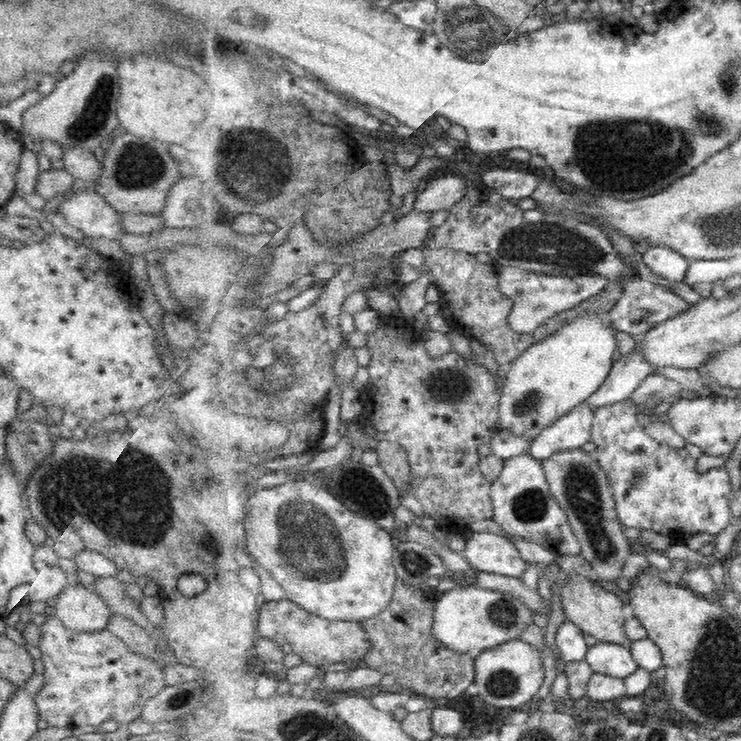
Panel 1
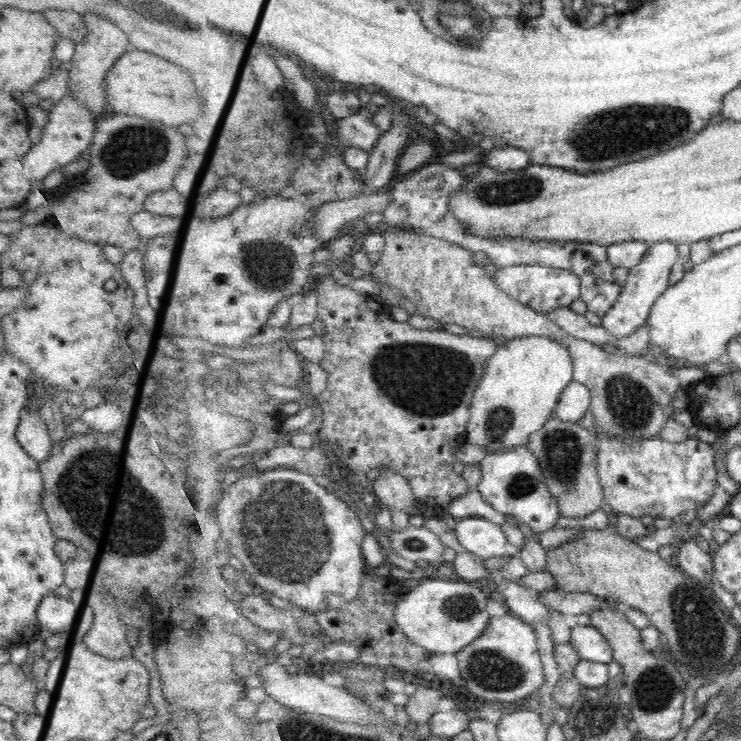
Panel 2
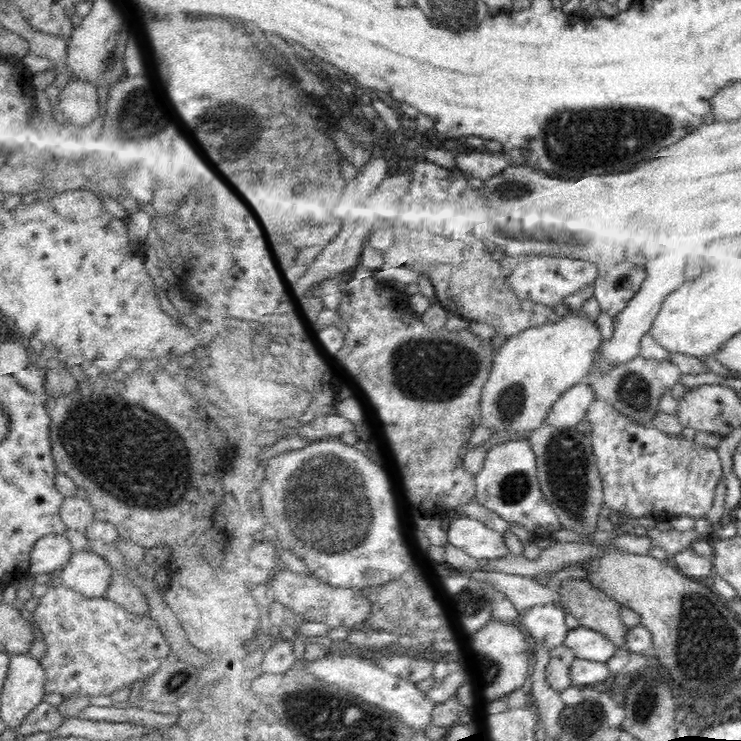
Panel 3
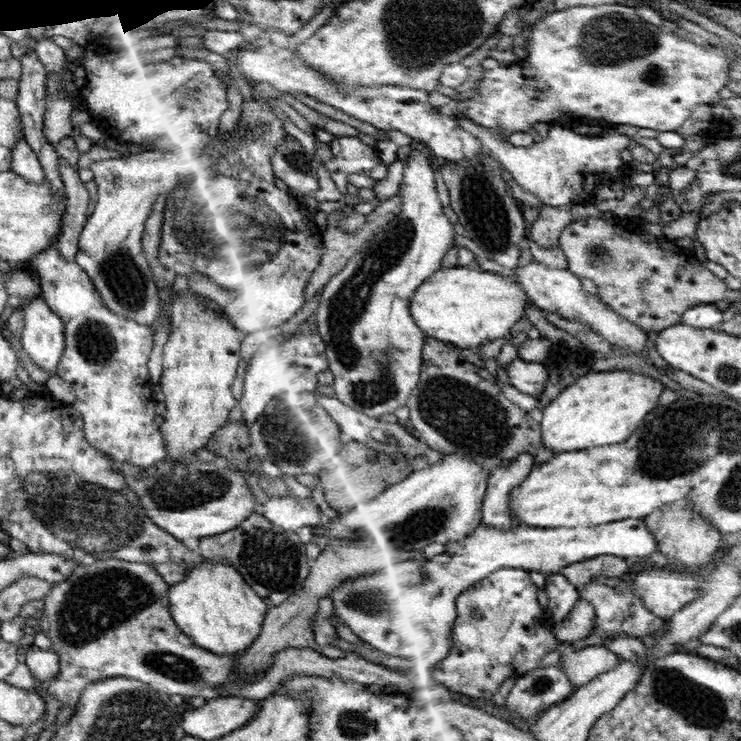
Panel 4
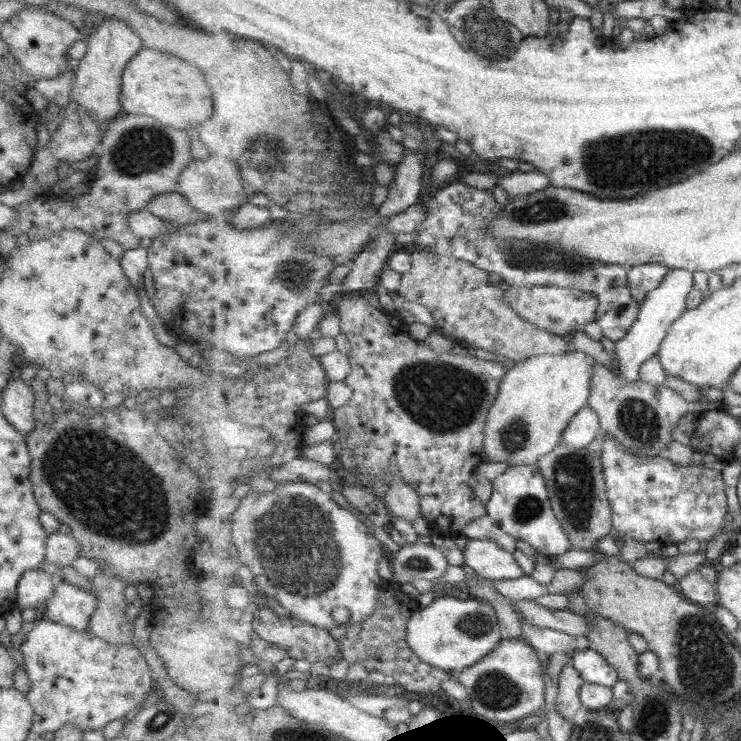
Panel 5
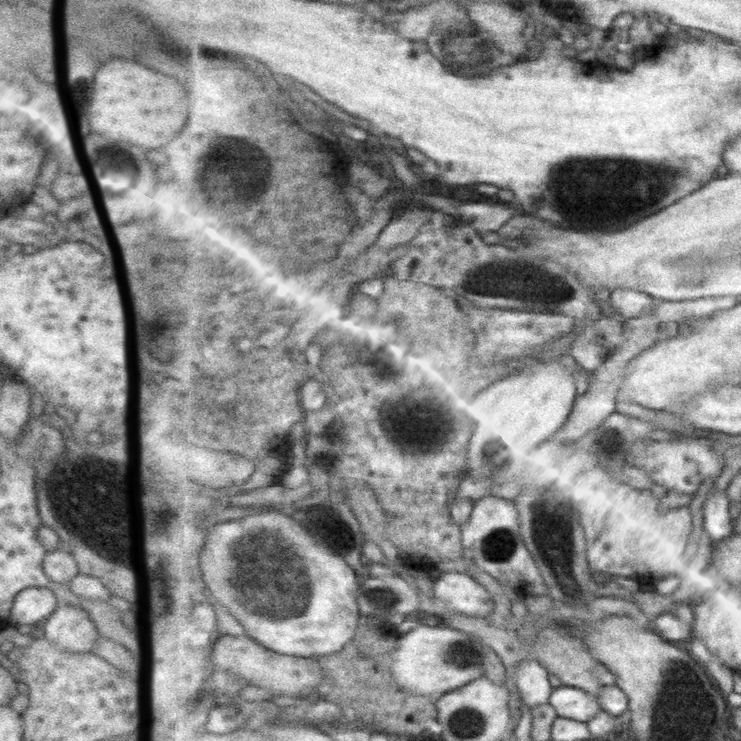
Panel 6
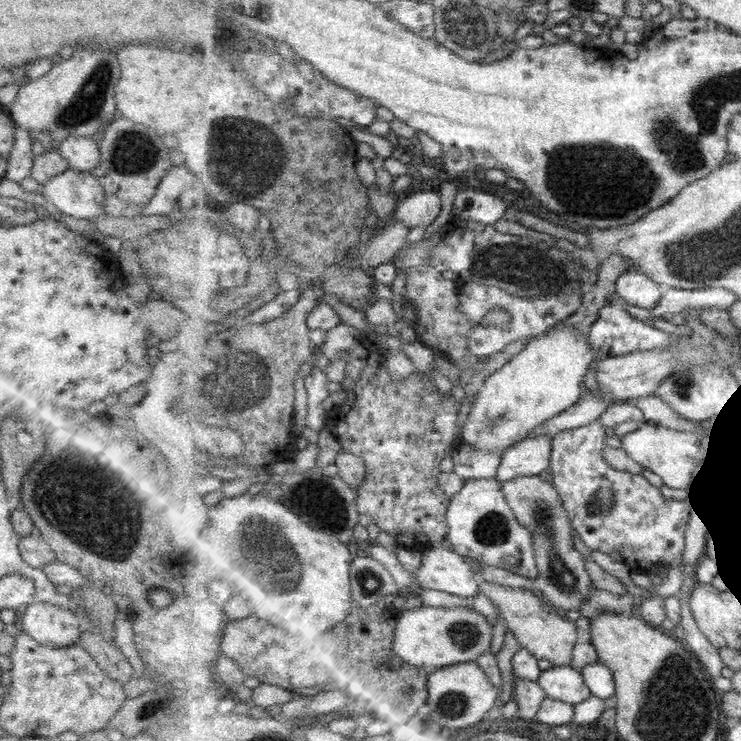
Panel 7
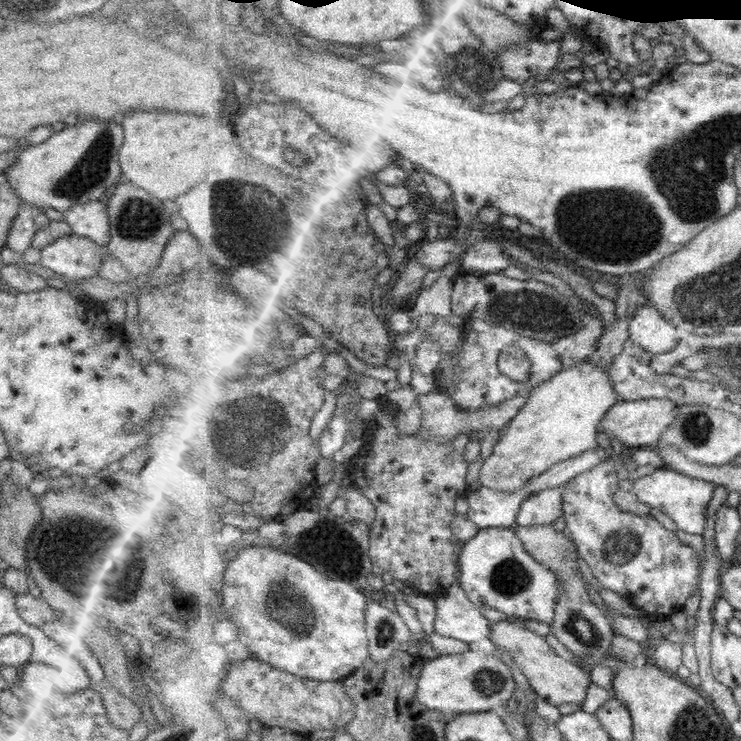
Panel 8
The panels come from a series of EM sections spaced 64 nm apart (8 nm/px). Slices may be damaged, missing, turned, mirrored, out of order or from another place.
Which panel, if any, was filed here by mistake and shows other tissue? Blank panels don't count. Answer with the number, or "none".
4

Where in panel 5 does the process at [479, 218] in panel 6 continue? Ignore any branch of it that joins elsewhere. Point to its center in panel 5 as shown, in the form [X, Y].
[520, 184]

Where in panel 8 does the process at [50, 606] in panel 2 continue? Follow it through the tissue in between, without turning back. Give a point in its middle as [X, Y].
[12, 651]

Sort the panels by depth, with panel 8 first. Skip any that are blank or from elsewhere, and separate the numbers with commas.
8, 7, 1, 6, 3, 5, 2

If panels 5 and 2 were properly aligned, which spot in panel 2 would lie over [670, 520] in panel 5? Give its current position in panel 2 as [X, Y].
[661, 494]

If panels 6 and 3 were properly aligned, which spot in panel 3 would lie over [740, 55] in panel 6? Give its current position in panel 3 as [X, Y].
[724, 0]

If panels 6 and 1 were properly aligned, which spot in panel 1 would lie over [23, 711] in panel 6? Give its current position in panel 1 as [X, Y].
[37, 687]

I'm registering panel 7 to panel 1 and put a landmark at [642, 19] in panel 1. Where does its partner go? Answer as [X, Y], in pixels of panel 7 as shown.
[625, 46]

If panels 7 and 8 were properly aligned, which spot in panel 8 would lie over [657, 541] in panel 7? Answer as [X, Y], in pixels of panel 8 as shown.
[673, 586]

